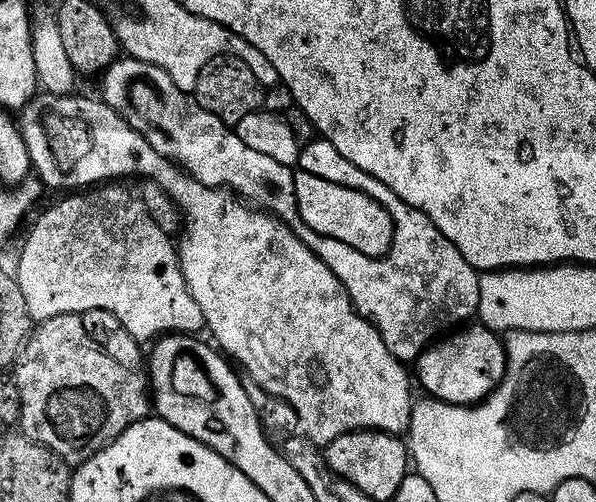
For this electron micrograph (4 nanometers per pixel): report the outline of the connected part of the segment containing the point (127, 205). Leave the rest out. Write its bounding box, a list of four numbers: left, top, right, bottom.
[17,183,204,343]

